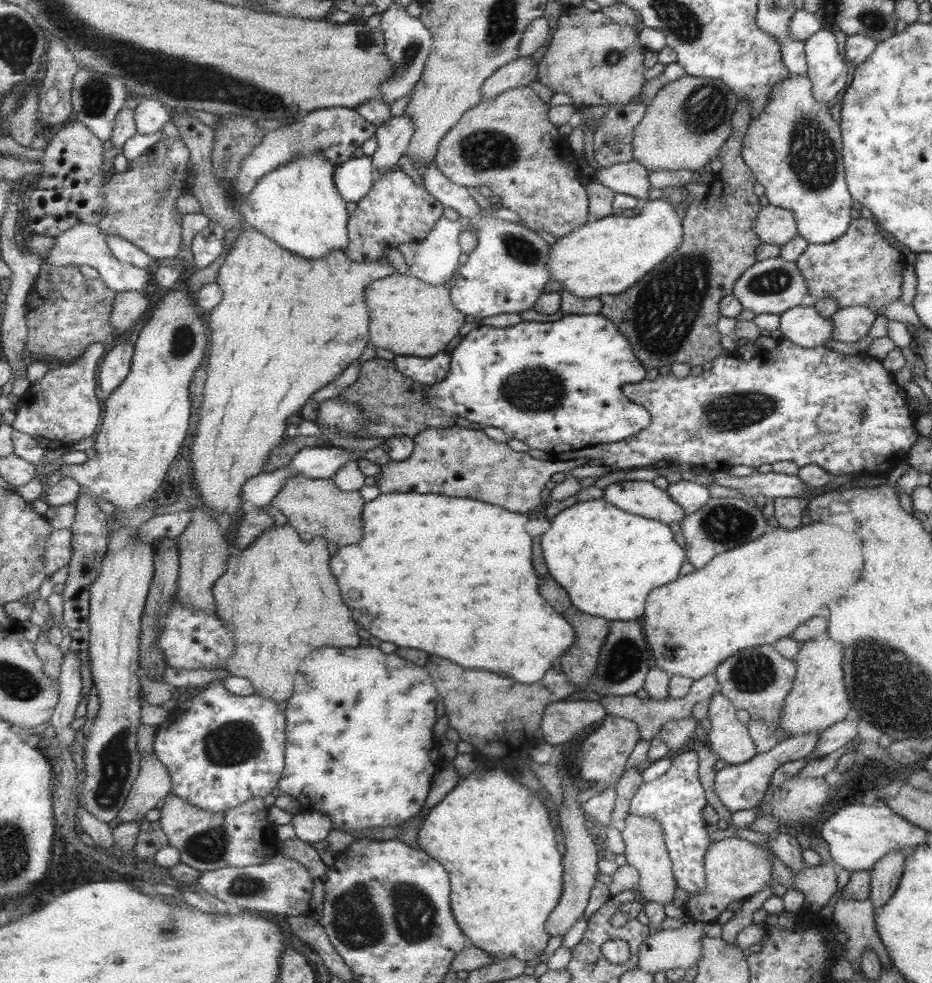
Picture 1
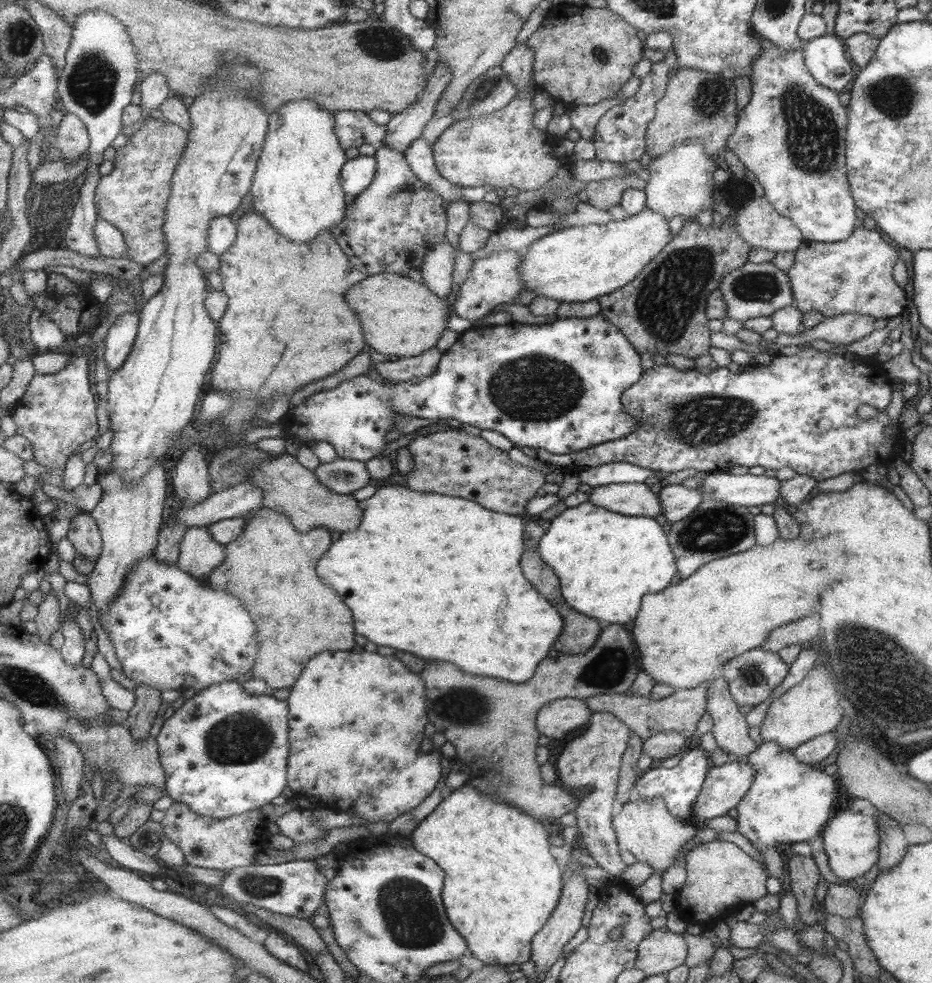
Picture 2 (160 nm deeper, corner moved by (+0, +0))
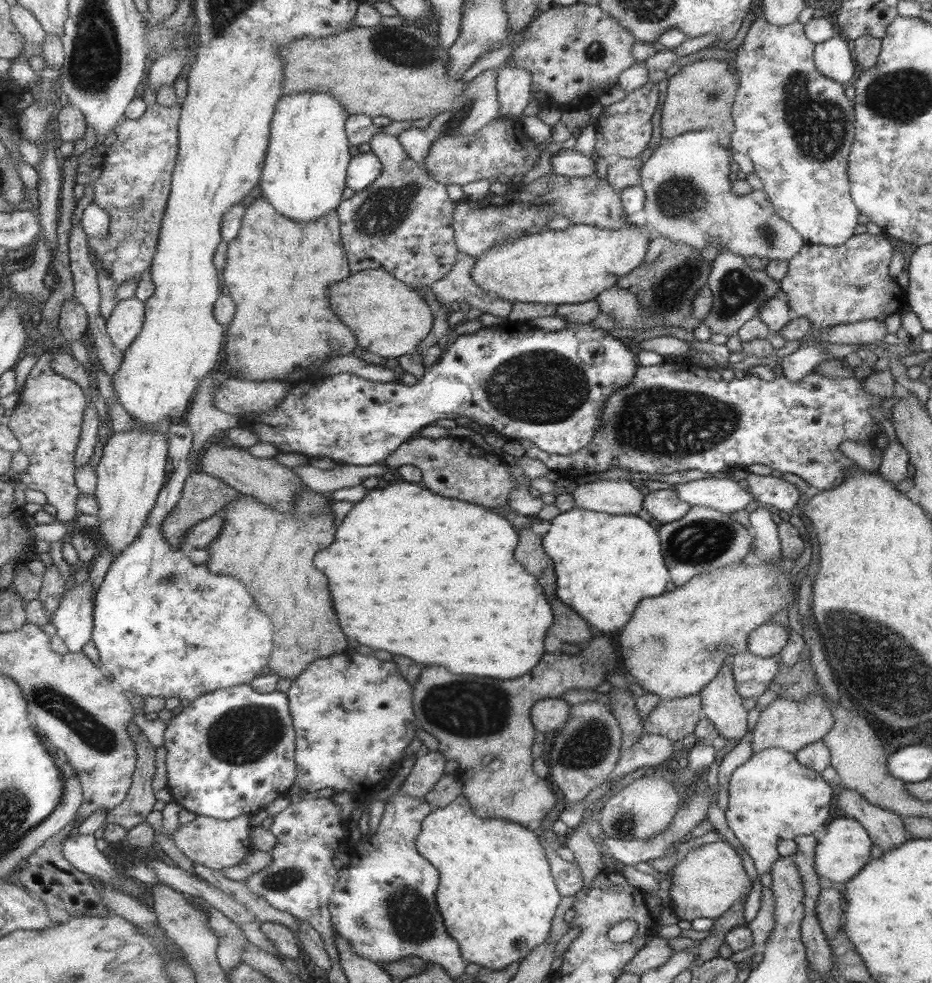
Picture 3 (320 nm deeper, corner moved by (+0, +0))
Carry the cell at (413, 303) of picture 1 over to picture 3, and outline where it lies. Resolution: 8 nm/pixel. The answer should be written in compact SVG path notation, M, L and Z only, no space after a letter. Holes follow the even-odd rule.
M365 269L356 273L351 272L349 278L329 286L329 302L333 302L333 310L341 314L341 322L345 322L345 326L349 326L349 330L357 334L357 346L384 359L415 352L415 347L431 332L433 326L434 315L425 303L422 291L405 286L404 282L393 278L388 271Z

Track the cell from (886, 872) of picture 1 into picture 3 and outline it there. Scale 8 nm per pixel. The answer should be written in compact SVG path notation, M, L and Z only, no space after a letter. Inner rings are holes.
M842 789L837 795L837 806L843 812L843 818L856 819L869 834L872 843L883 852L907 841L900 816L868 804L857 791Z

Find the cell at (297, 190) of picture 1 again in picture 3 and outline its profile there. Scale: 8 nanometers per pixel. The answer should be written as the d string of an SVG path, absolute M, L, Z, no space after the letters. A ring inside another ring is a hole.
M311 91L283 96L277 105L276 116L272 120L270 147L264 173L259 188L263 198L273 204L277 212L293 222L313 222L324 217L329 210L335 210L341 200L341 190L345 188L345 168L352 160L347 152L347 137L344 131L347 113L337 99L327 93Z

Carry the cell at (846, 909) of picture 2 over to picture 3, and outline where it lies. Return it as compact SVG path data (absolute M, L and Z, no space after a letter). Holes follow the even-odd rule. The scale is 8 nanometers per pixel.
M822 885L814 911L817 922L823 931L826 940L837 936L837 926L842 922L841 895L837 888L832 885Z

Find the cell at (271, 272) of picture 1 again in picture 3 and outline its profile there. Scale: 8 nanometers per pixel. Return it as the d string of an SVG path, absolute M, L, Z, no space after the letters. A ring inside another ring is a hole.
M260 197L246 210L238 237L229 242L227 266L221 272L223 284L237 302L237 316L226 334L227 369L251 381L274 381L295 370L313 370L321 362L347 354L355 346L351 332L331 314L327 302L327 286L349 276L349 266L343 243L340 241L340 220L334 210L313 222L293 222Z

